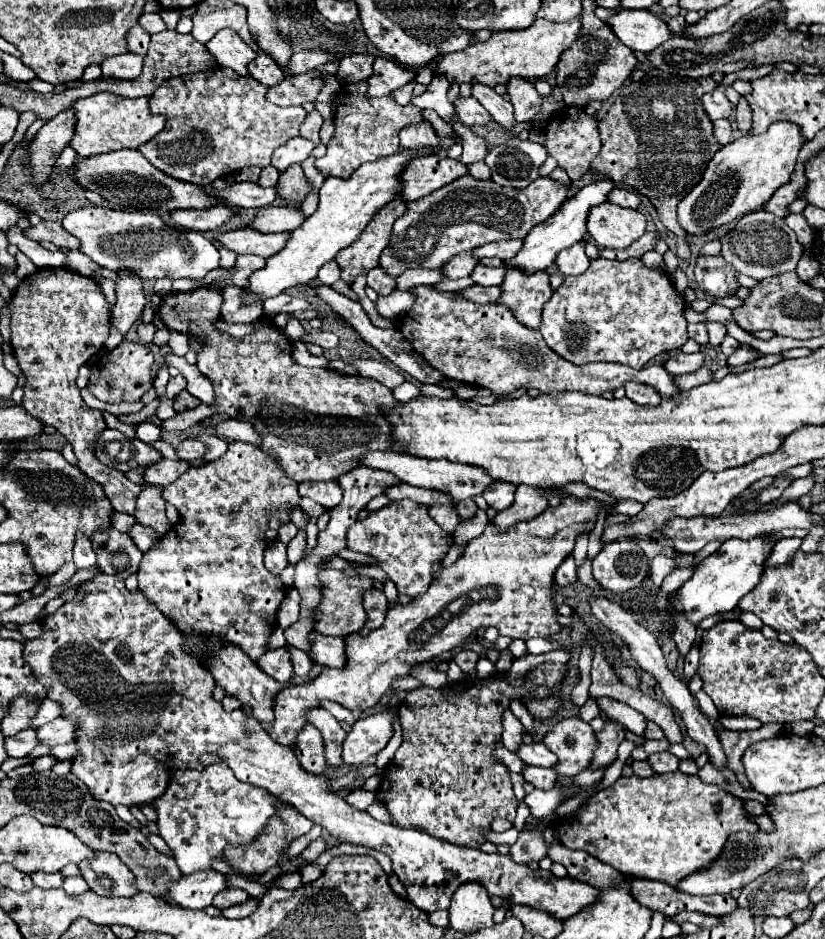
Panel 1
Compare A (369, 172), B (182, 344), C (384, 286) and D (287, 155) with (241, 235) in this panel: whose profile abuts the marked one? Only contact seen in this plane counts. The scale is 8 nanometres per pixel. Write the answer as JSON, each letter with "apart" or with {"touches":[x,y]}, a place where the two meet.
{"A":{"touches":[282,249]},"B":"apart","C":"apart","D":"apart"}

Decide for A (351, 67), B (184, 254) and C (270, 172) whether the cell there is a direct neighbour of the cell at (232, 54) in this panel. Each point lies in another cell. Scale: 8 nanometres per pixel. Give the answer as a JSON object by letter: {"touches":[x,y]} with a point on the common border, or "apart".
{"A":"apart","B":"apart","C":"apart"}

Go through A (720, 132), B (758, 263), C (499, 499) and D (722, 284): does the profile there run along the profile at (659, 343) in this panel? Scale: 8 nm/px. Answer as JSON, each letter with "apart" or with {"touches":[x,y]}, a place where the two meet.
{"A":"apart","B":"apart","C":"apart","D":"apart"}

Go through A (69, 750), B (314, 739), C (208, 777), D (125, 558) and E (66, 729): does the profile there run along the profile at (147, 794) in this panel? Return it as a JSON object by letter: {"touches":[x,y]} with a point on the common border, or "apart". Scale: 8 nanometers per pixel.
{"A":{"touches":[77,751]},"B":{"touches":[302,765]},"C":{"touches":[228,768]},"D":{"touches":[113,575]},"E":{"touches":[76,722]}}

